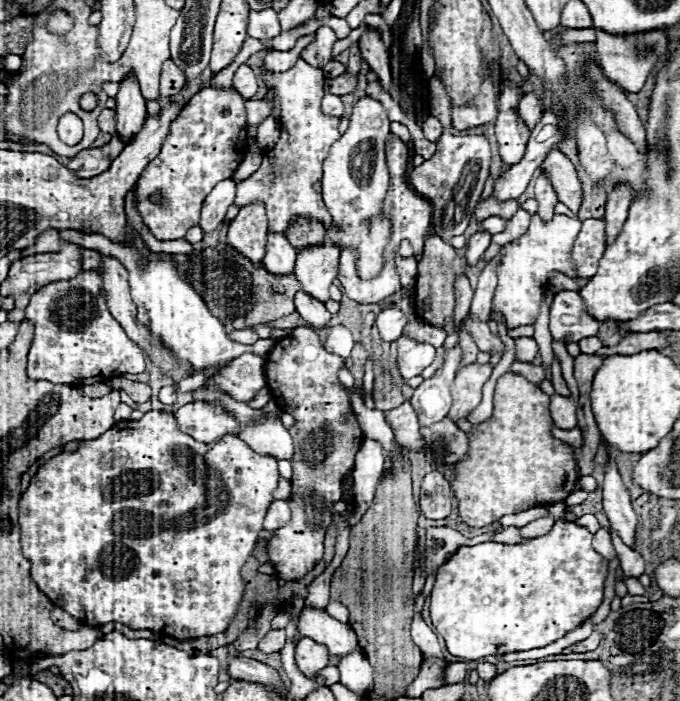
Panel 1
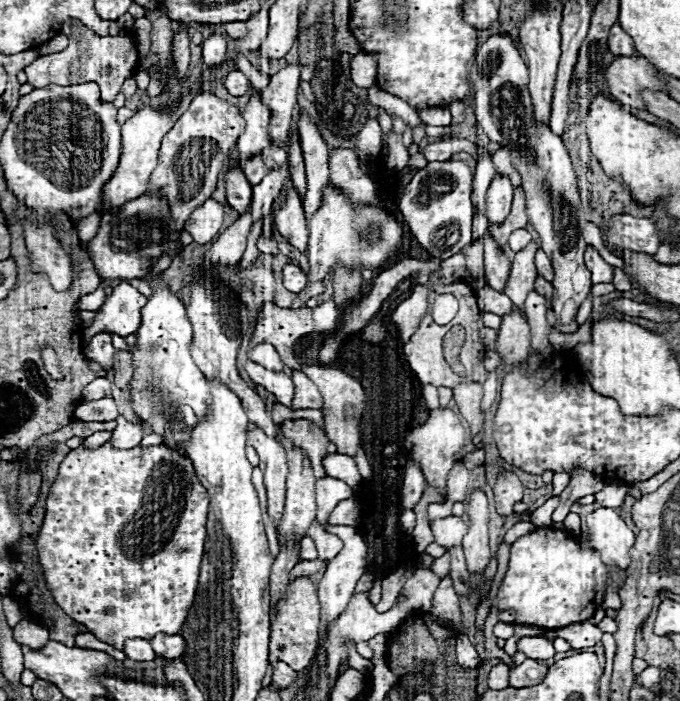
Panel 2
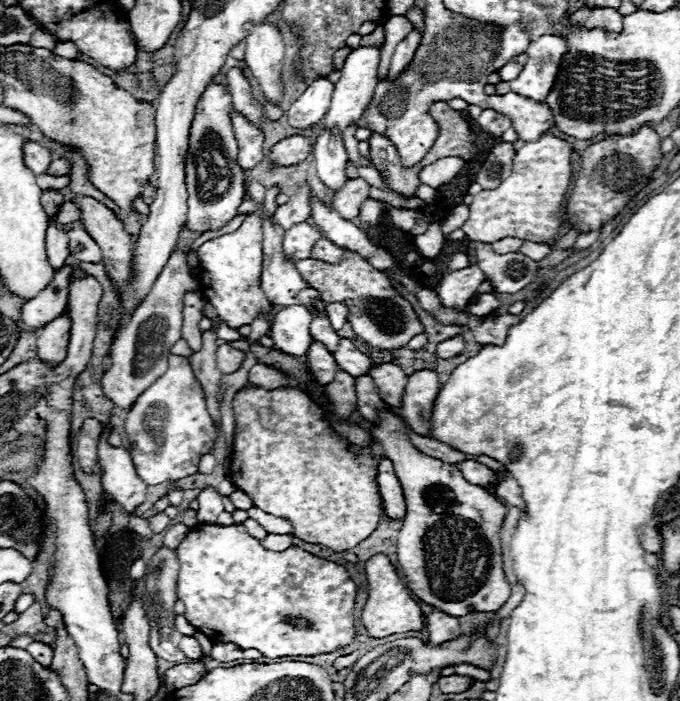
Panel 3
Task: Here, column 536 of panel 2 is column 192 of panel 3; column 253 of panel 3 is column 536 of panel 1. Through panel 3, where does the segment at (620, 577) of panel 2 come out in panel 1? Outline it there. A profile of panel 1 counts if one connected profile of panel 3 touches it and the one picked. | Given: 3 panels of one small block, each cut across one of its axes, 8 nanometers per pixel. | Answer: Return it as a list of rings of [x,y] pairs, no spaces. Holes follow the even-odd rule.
[[[560,520],[548,534],[520,544],[482,542],[476,546],[460,546],[446,564],[438,568],[436,584],[430,594],[430,618],[444,638],[448,652],[464,660],[544,648],[598,610],[604,600],[606,576],[608,562],[592,548],[592,534],[574,522]]]

